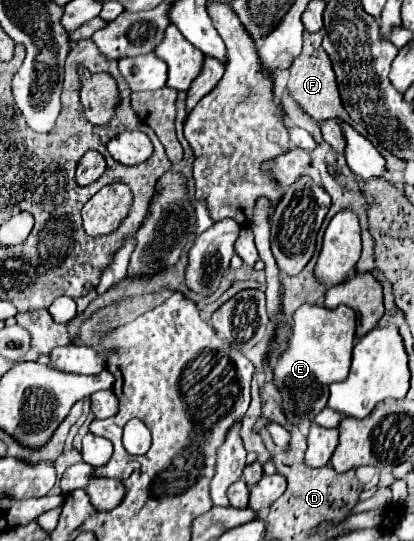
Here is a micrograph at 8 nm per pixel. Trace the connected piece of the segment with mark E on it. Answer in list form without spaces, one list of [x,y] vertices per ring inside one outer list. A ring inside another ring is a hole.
[[[304,304],[294,314],[290,348],[278,358],[274,368],[276,386],[290,394],[290,412],[298,422],[312,422],[312,418],[326,408],[328,386],[348,376],[352,348],[356,336],[356,312],[344,304],[330,310],[316,304]]]

